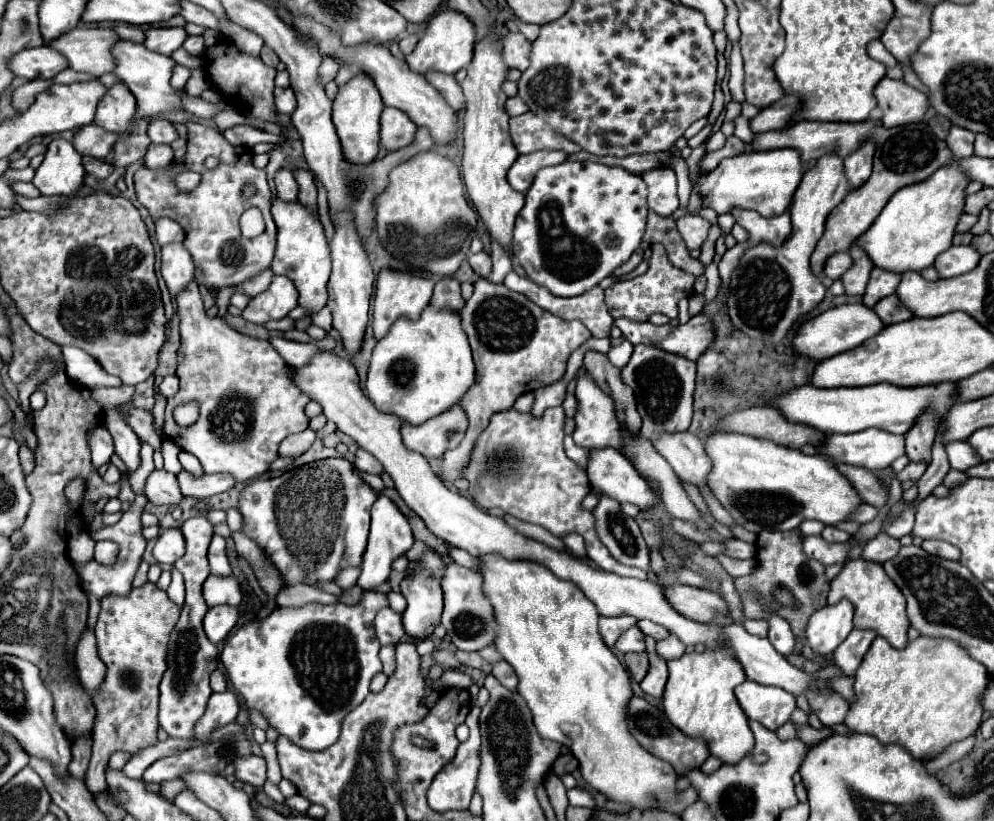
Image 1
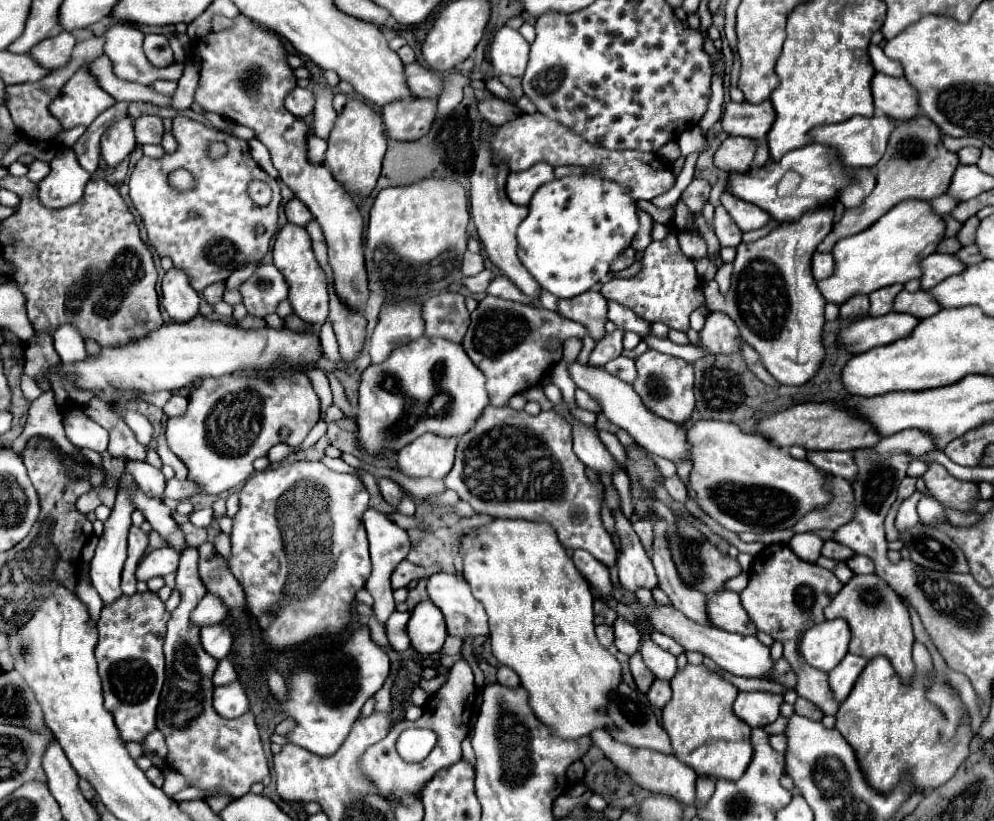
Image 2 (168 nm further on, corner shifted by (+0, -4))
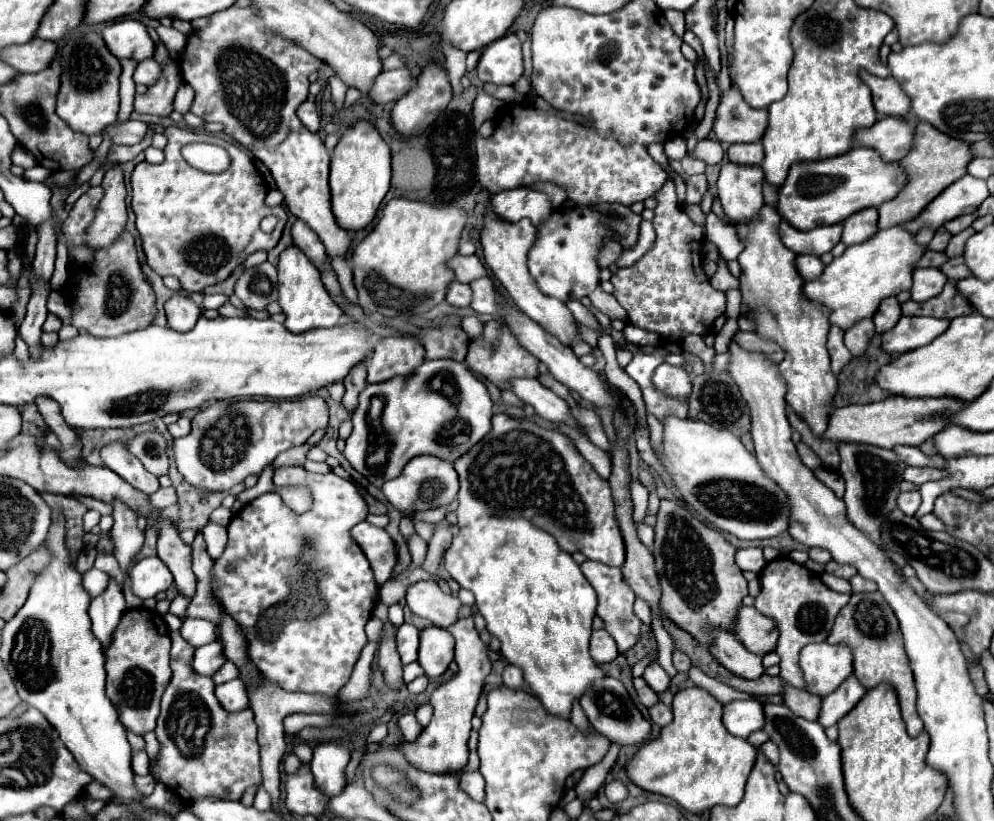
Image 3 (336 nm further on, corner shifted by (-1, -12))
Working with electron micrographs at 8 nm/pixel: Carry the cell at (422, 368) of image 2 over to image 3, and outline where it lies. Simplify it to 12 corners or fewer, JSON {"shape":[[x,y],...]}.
{"shape":[[424,360],[366,386],[344,456],[380,488],[490,432],[486,386]]}

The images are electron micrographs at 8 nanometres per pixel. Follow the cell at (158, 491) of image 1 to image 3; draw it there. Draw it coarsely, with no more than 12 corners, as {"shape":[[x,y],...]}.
{"shape":[[126,444],[102,446],[106,468],[114,470],[136,490],[152,494],[160,488],[128,452]]}

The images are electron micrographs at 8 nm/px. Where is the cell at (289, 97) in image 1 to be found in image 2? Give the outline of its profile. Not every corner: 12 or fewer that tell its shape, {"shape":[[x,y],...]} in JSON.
{"shape":[[295,88],[285,98],[285,108],[301,118],[311,114],[311,90]]}

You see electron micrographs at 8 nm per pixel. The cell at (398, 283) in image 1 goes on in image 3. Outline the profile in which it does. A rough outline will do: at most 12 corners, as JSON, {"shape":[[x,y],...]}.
{"shape":[[382,338],[368,382],[416,372],[424,348],[412,338]]}

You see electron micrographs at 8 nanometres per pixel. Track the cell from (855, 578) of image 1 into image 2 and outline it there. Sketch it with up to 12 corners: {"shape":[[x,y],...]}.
{"shape":[[855,574],[825,608],[849,652],[883,654],[909,680],[911,616],[877,574]]}

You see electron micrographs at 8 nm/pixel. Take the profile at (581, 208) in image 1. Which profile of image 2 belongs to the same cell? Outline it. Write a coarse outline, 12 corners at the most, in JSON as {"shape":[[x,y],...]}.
{"shape":[[589,174],[529,202],[517,256],[571,298],[631,246],[637,200]]}

